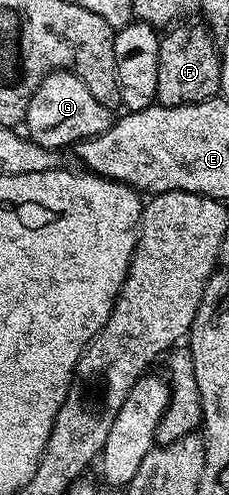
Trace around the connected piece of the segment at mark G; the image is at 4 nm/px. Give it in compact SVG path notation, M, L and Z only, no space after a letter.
M55 70L43 78L36 94L32 94L24 128L27 128L25 131L29 139L35 140L40 146L62 150L65 149L65 144L74 146L79 140L104 134L110 129L111 123L111 109L92 98L92 90L84 86L84 82L75 72Z

